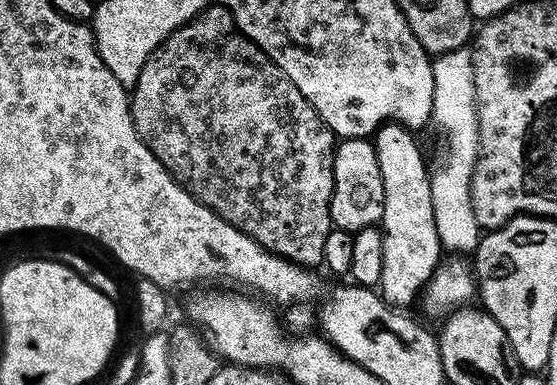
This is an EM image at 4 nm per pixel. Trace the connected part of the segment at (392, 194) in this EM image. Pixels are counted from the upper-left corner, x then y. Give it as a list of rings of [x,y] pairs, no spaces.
[[[387,122],[377,128],[371,139],[379,157],[379,177],[383,177],[383,213],[379,224],[383,234],[383,261],[379,293],[396,309],[408,308],[407,305],[420,296],[425,282],[443,258],[429,185],[431,171],[425,168],[425,155],[417,138],[402,123]]]

